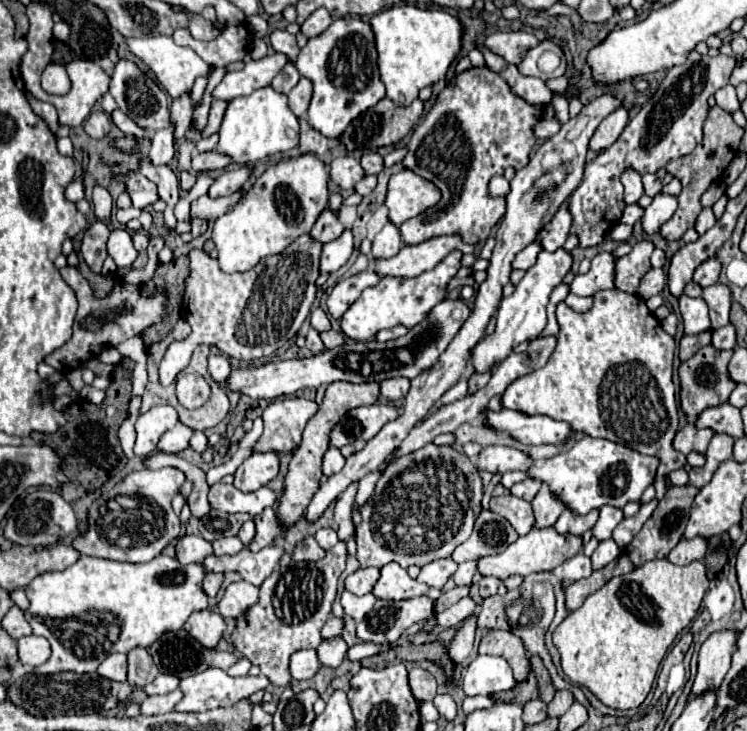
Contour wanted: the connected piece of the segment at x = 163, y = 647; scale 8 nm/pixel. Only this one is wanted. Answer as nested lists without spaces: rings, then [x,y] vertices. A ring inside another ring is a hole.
[[[183,629],[163,635],[147,651],[151,653],[151,657],[157,663],[161,673],[169,673],[169,675],[177,675],[177,677],[189,677],[189,675],[201,673],[209,667],[229,669],[239,659],[239,653],[231,655],[225,651],[201,647]]]

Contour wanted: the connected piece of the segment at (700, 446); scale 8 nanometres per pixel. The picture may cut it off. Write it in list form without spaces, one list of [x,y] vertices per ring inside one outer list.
[[[695,421],[687,423],[677,435],[675,435],[675,441],[673,441],[673,447],[681,453],[689,453],[689,451],[701,451],[705,453],[707,451],[707,445],[711,441],[711,437],[715,435],[713,429],[699,429],[695,425]]]

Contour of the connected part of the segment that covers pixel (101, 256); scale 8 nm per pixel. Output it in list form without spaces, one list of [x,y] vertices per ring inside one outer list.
[[[95,221],[83,235],[81,243],[81,253],[91,267],[91,271],[99,273],[103,261],[107,259],[107,237],[109,237],[109,227],[103,221]]]

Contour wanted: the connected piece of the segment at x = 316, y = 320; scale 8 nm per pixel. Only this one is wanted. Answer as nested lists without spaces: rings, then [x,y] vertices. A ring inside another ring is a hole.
[[[315,307],[315,309],[311,311],[311,325],[313,325],[317,331],[327,331],[327,329],[331,329],[329,317],[327,317],[327,313],[325,313],[321,307]]]

